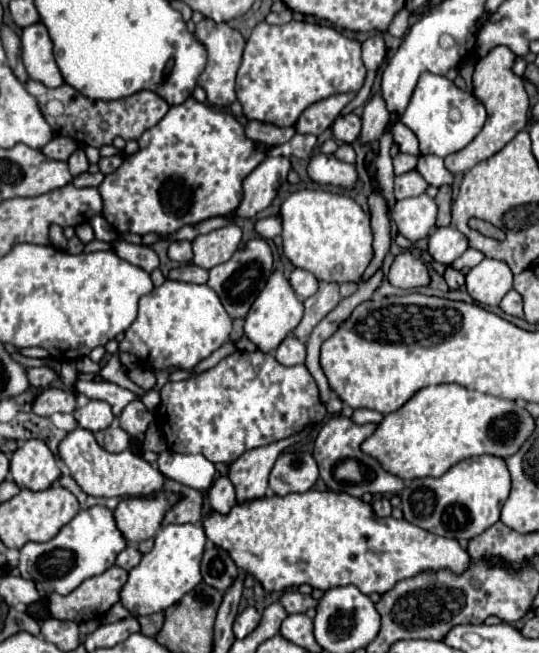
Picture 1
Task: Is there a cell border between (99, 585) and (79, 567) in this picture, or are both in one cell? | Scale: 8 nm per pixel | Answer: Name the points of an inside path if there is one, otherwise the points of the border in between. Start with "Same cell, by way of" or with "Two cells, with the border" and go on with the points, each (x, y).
Two cells, with the border (47, 598), (53, 593), (64, 596), (69, 595), (85, 579), (101, 575), (109, 567), (113, 567), (116, 564)

